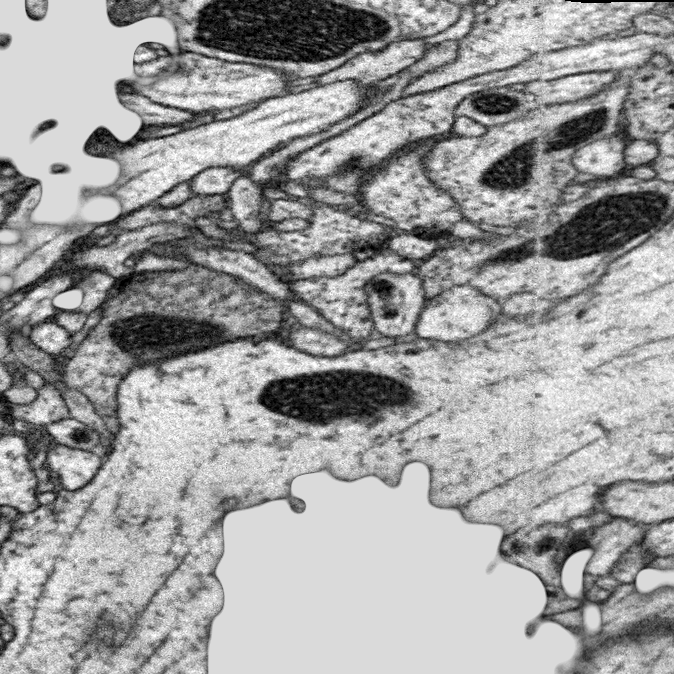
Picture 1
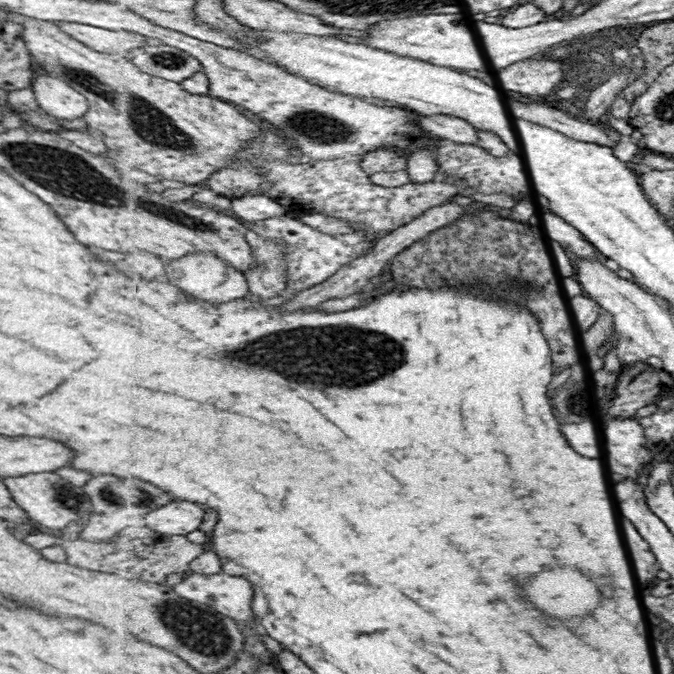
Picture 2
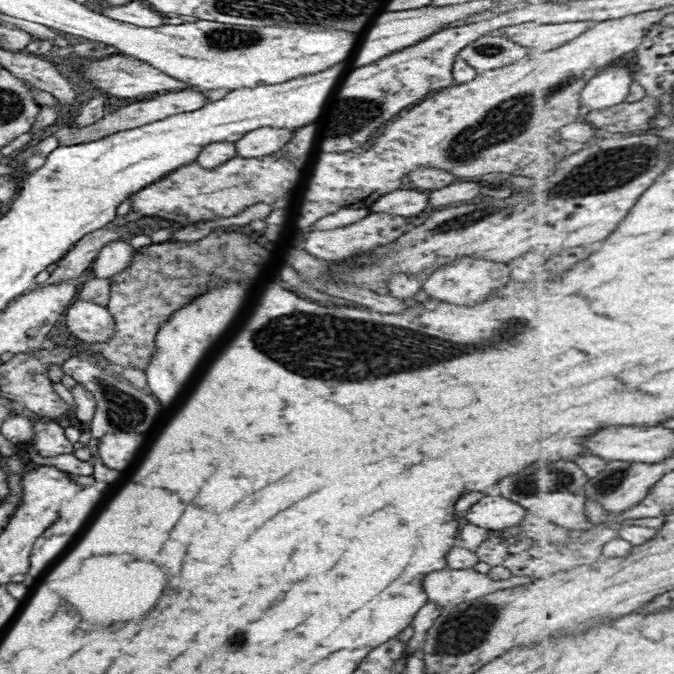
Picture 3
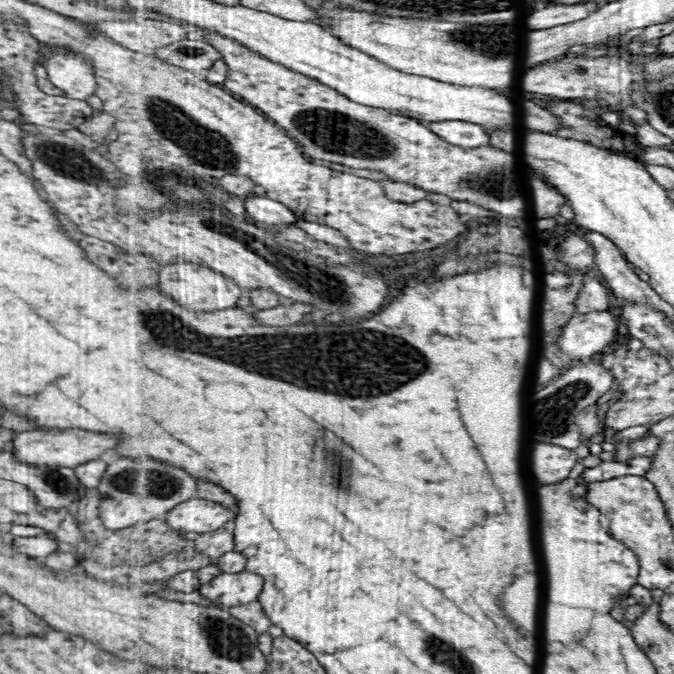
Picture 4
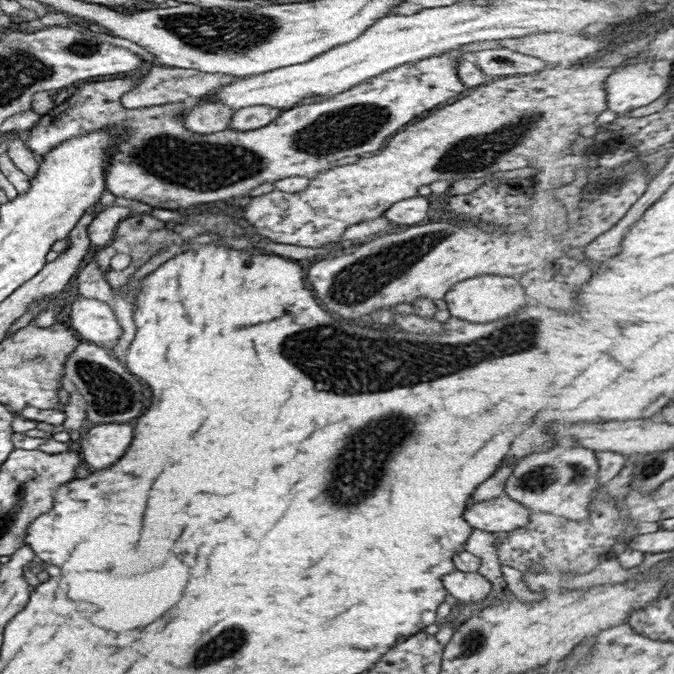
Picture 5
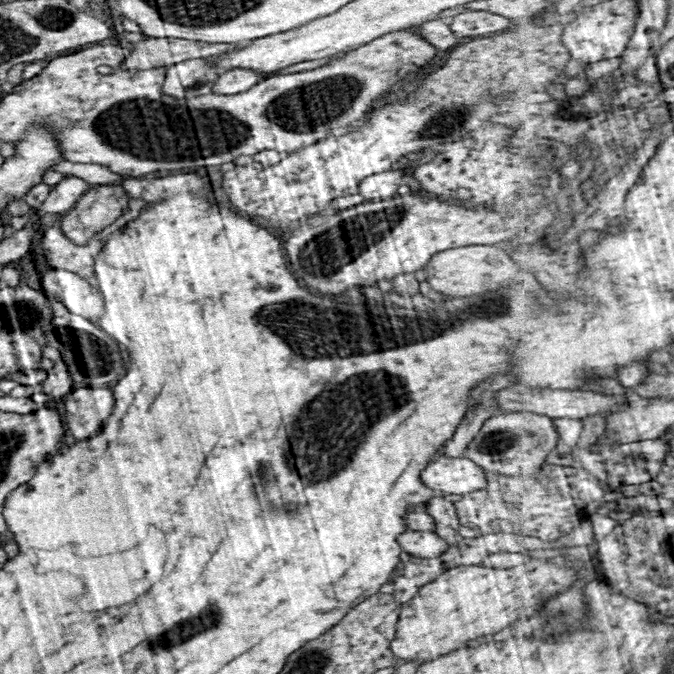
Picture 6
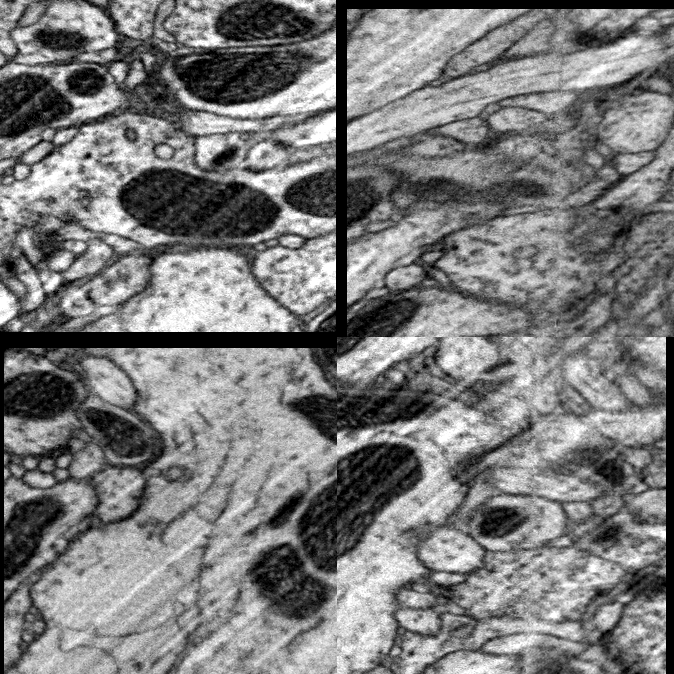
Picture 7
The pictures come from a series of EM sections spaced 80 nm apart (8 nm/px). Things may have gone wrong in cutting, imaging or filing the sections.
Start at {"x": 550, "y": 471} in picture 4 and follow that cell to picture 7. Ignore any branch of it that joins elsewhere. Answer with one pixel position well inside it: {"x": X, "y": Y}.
{"x": 118, "y": 490}

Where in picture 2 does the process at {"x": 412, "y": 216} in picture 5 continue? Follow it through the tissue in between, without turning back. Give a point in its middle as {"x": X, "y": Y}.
{"x": 258, "y": 208}

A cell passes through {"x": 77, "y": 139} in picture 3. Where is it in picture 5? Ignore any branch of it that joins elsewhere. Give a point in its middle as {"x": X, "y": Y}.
{"x": 162, "y": 85}

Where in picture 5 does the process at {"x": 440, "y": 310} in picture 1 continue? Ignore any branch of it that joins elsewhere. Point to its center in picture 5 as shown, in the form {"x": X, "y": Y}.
{"x": 486, "y": 298}

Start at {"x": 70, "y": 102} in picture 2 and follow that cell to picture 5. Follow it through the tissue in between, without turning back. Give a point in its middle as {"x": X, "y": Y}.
{"x": 639, "y": 81}

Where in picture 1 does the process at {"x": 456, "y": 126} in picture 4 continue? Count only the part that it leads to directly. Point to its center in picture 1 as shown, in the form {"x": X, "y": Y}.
{"x": 211, "y": 182}

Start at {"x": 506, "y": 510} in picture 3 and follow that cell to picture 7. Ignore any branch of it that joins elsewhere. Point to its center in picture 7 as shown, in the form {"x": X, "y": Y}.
{"x": 446, "y": 551}

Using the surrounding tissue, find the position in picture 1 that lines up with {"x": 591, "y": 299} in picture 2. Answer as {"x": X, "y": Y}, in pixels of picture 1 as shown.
{"x": 41, "y": 329}

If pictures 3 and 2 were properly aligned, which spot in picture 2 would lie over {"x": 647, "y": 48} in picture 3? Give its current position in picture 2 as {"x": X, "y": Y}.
{"x": 11, "y": 50}

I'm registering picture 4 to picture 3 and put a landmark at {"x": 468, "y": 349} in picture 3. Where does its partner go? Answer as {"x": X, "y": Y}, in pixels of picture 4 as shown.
{"x": 209, "y": 348}

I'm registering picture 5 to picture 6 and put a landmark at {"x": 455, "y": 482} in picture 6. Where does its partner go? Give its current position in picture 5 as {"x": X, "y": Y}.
{"x": 490, "y": 520}

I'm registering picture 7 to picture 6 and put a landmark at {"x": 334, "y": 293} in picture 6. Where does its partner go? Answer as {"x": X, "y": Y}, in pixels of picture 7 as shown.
{"x": 348, "y": 370}

